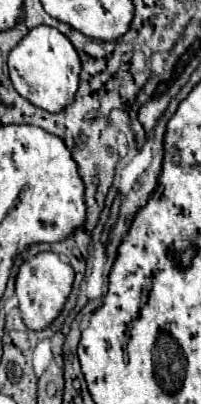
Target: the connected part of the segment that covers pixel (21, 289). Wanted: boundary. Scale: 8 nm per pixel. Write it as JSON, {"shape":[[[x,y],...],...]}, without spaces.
{"shape":[[[38,253],[36,257],[26,259],[20,265],[16,277],[16,295],[20,299],[22,319],[28,325],[28,329],[42,331],[60,315],[72,291],[72,283],[74,283],[74,269],[54,253]]]}

